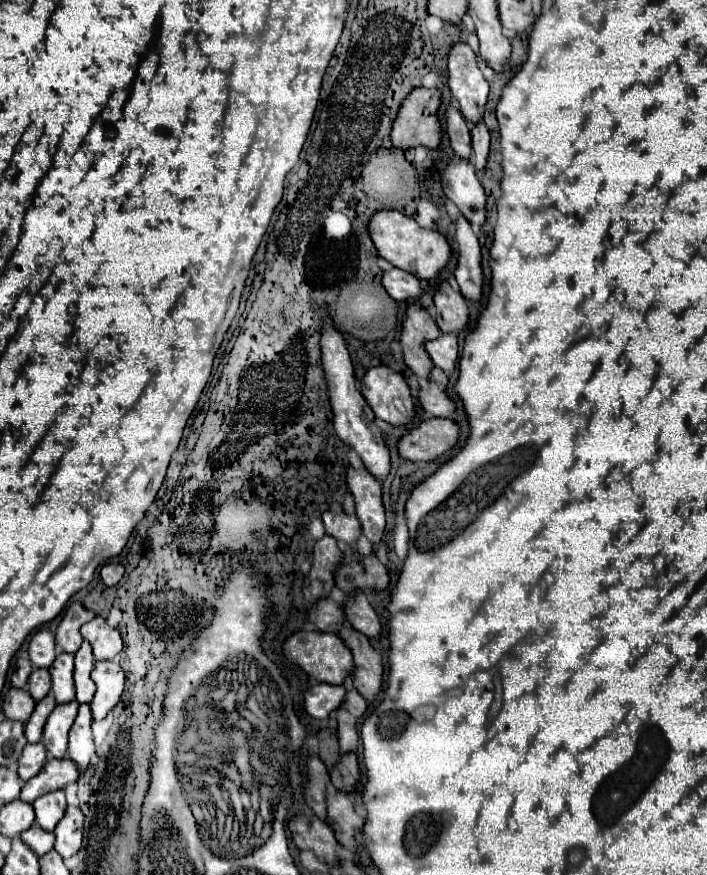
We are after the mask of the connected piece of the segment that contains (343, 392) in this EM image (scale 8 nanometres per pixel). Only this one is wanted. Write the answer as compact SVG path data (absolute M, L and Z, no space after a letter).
M325 322L325 326L323 326L321 356L323 356L323 368L325 368L325 374L327 374L327 382L329 382L331 408L333 408L333 414L335 414L335 418L333 418L335 432L345 442L345 446L349 446L351 450L355 450L359 454L367 472L371 472L379 482L383 482L387 478L389 470L391 470L389 450L385 446L381 430L375 426L375 414L369 410L365 398L361 396L359 384L353 378L353 364L351 364L349 352L347 352L345 340L337 330L333 330L331 322Z

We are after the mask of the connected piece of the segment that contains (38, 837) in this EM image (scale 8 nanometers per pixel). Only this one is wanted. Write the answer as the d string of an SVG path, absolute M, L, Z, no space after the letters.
M33 824L29 830L25 830L19 838L21 838L37 856L43 856L43 854L47 854L49 850L53 850L53 842L55 842L53 832L41 830L41 826L37 826L37 824Z

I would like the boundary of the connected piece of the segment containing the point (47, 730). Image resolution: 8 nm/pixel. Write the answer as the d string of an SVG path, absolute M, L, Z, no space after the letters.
M67 702L65 706L55 706L49 714L45 728L43 728L43 746L47 748L49 756L65 758L67 756L67 734L71 730L73 718L77 716L79 702Z

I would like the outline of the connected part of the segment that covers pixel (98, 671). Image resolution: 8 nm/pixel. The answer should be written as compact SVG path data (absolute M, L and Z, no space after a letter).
M95 662L91 678L97 686L95 698L91 702L93 720L103 720L107 712L119 702L125 688L125 674L117 662Z

